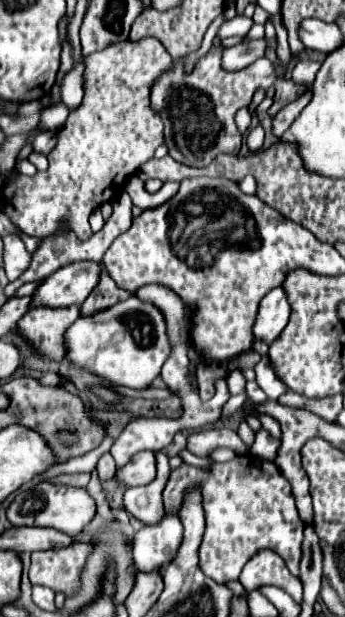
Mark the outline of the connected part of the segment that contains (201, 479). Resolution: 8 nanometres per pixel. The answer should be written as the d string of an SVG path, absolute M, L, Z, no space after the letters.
M240 455L226 463L212 463L208 469L182 463L178 469L170 471L162 493L166 513L178 515L184 493L194 487L200 487L202 491L202 507L206 515L206 531L198 549L200 569L210 579L218 583L236 581L240 569L260 549L276 551L290 573L300 577L304 523L298 517L288 479L272 461L254 455Z

